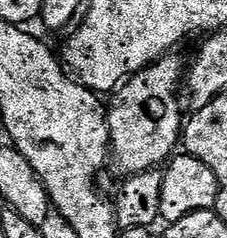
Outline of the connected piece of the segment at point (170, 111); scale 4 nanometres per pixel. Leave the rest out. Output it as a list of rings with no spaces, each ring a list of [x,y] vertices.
[[[177,55],[161,57],[157,64],[148,65],[116,90],[113,106],[110,104],[107,109],[109,141],[122,174],[132,175],[164,166],[174,156],[173,148],[176,145],[178,148],[183,137],[183,101],[177,98],[177,92],[180,89],[182,92],[186,69],[186,62],[181,62]]]

